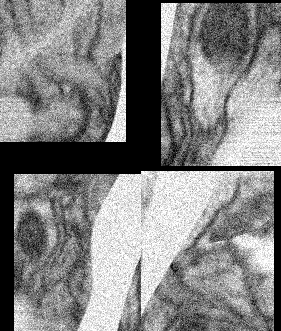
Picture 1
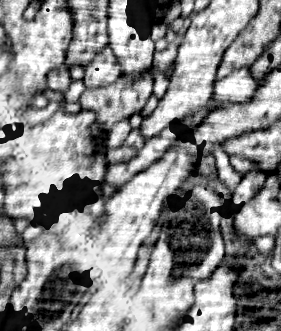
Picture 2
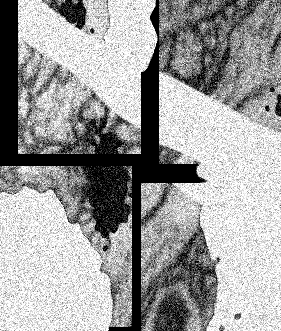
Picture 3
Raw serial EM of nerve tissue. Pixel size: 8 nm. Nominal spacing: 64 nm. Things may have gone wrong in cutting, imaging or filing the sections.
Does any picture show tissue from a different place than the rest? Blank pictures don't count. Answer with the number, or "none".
none

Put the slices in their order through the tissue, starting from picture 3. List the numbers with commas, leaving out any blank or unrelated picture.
3, 2, 1

